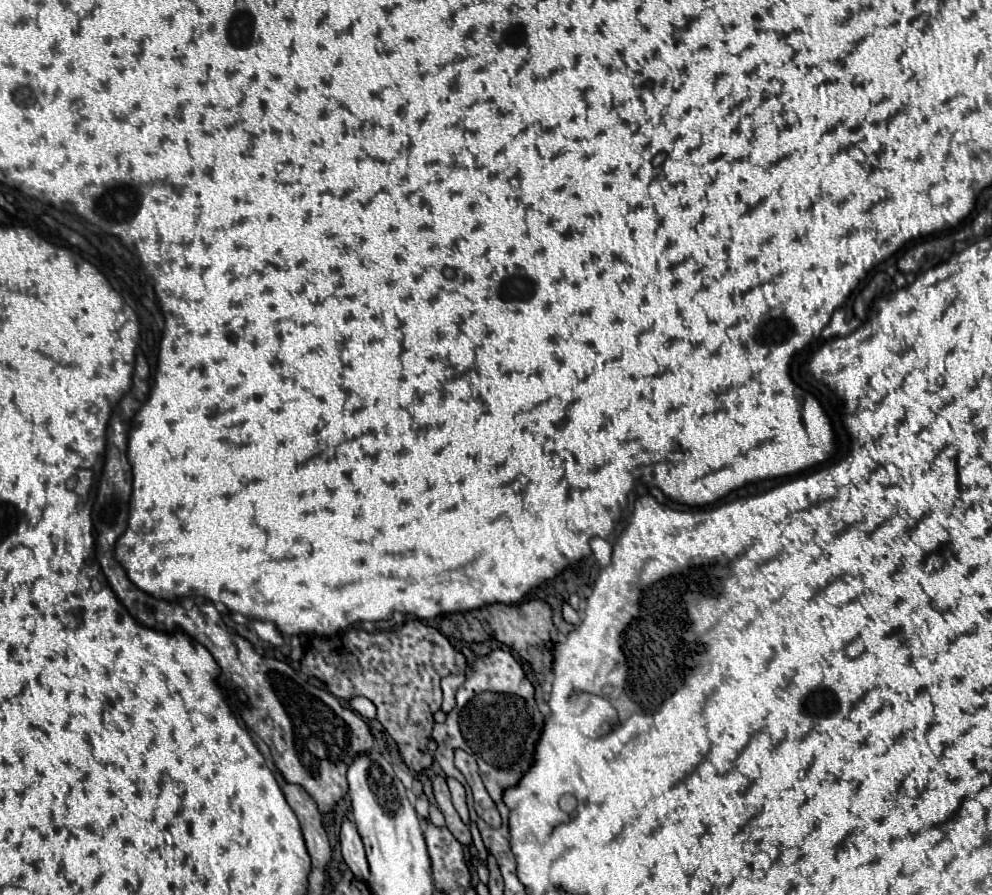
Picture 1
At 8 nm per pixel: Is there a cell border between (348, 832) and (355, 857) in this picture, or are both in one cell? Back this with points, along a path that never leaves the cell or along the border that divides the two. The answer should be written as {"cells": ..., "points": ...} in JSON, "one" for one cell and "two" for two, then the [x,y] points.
{"cells":"one","points":[[353,857]]}

